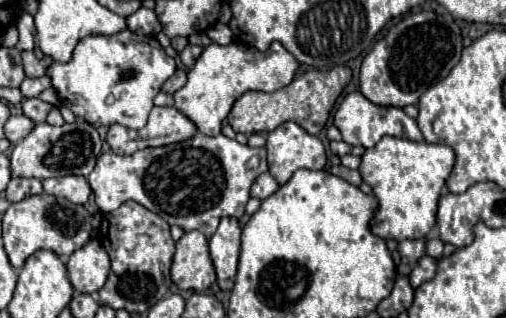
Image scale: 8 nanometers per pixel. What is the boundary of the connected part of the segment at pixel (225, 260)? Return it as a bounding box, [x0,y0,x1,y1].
[210,217,240,291]

